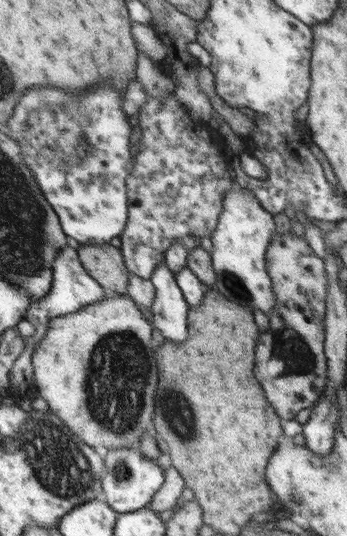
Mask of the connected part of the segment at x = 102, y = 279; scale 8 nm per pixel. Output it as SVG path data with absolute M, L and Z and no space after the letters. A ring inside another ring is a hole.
M80 245L80 261L101 286L116 294L128 294L132 274L127 268L121 248L109 245Z

